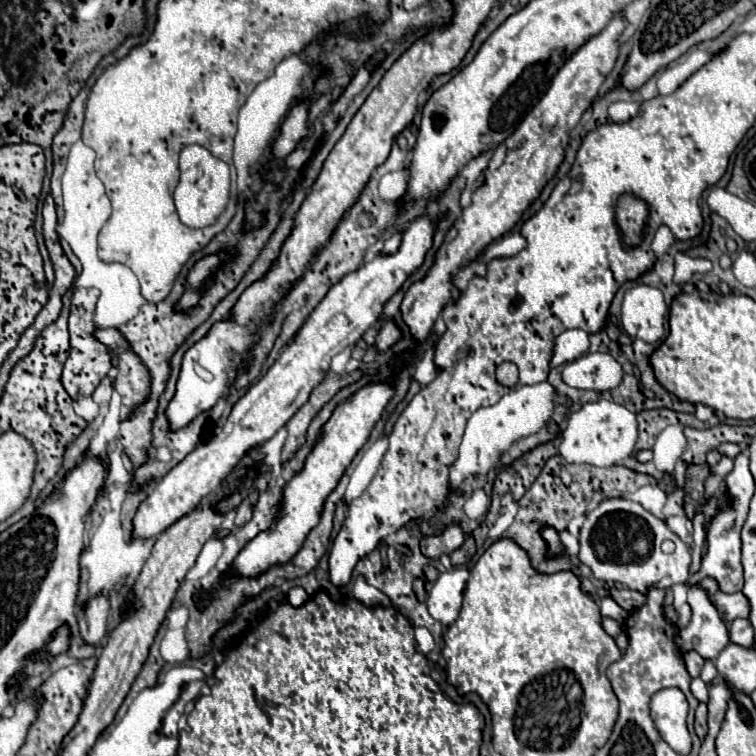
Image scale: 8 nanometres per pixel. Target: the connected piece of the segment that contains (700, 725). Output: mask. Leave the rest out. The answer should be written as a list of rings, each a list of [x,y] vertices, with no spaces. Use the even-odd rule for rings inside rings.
[[[701,704],[699,708],[697,708],[697,712],[695,712],[695,730],[697,730],[697,736],[703,740],[705,738],[705,730],[707,730],[707,718],[705,718],[705,706]]]

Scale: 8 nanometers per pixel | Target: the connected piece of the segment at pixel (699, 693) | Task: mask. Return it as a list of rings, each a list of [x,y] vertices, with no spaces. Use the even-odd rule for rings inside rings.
[[[693,678],[691,682],[691,692],[693,696],[699,700],[699,702],[707,702],[707,684],[701,680],[701,678]]]

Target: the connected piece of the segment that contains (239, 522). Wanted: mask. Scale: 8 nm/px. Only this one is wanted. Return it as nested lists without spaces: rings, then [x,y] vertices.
[[[243,500],[243,504],[239,504],[237,508],[237,516],[235,516],[235,526],[243,526],[249,518],[251,518],[251,510],[253,510],[253,504],[251,500]]]

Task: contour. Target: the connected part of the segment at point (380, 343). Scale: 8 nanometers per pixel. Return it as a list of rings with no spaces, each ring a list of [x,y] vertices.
[[[385,320],[383,326],[381,326],[381,330],[377,332],[375,342],[371,344],[371,348],[379,350],[379,352],[385,352],[385,350],[389,350],[391,346],[395,346],[401,338],[403,338],[403,332],[401,332],[399,326],[395,324],[395,320]]]

